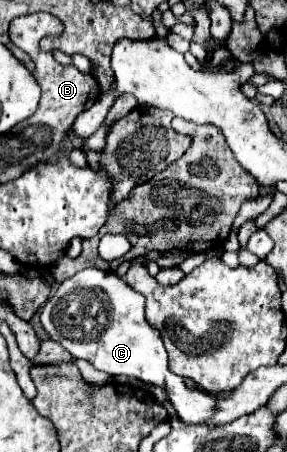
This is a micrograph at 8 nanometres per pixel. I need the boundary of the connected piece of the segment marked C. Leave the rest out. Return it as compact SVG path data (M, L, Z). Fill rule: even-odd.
M85 268L59 284L59 288L43 306L41 324L51 340L59 342L75 358L89 360L97 370L103 370L109 376L135 376L143 382L165 388L173 408L185 424L203 424L215 414L221 398L197 388L187 388L183 378L167 368L167 352L163 340L145 320L145 298L129 288L115 272ZM91 312L105 312L107 316L107 326L93 340Z

